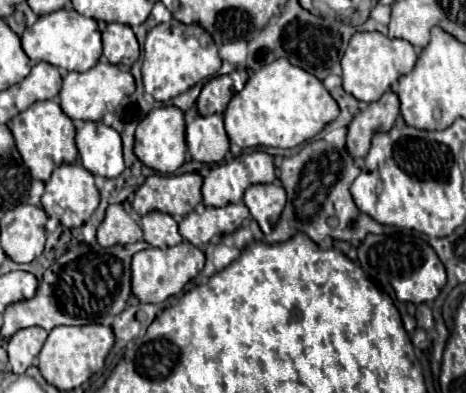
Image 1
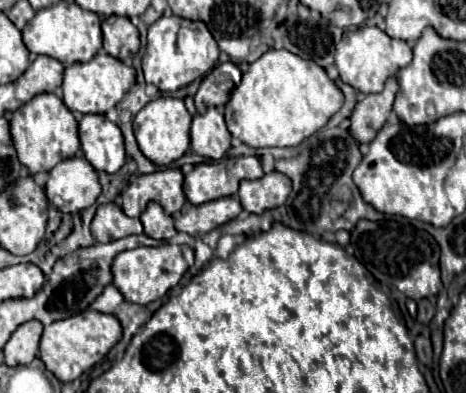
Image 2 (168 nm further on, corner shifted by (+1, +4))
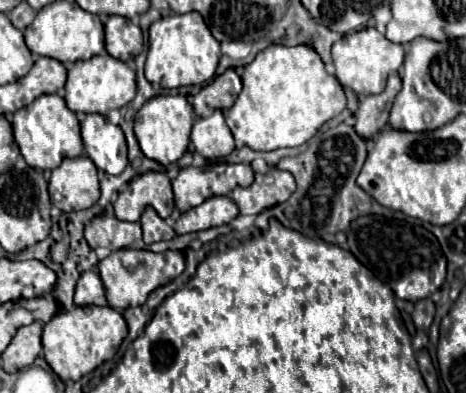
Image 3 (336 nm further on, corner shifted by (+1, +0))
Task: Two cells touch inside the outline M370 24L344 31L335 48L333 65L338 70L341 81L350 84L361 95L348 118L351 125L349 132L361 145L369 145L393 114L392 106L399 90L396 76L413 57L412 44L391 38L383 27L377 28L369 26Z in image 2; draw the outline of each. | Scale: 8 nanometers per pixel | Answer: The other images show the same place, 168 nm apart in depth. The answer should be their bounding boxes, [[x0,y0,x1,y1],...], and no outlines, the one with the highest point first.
[[333,24,413,96],[349,77,399,145]]

